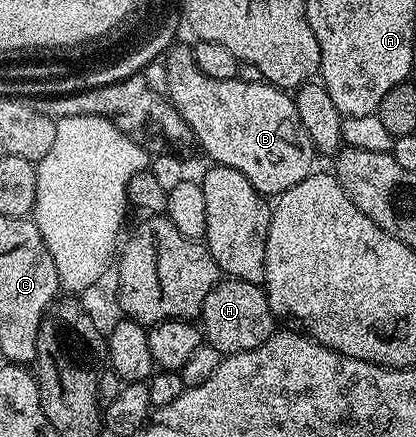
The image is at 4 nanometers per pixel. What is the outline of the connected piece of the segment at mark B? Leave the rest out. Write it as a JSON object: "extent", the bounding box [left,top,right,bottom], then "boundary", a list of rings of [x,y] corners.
{"extent":[166,46,317,197],"boundary":[[[190,46],[171,47],[166,56],[169,85],[166,94],[171,104],[195,134],[196,144],[211,158],[212,164],[237,169],[237,173],[245,173],[259,194],[264,197],[278,197],[283,192],[293,189],[297,181],[305,181],[315,170],[317,152],[309,133],[305,133],[305,125],[301,125],[301,116],[297,113],[294,98],[284,88],[275,87],[266,81],[262,83],[246,83],[244,79],[214,79],[205,77],[201,69],[197,69],[195,52]]]}

